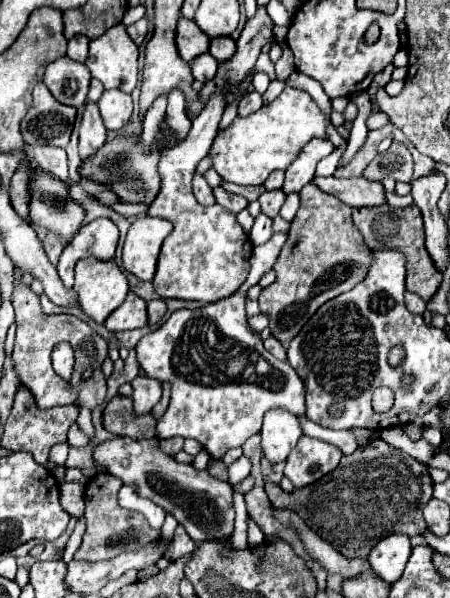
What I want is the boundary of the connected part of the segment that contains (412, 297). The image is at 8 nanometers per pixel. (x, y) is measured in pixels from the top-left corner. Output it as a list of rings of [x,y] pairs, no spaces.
[[[406,292],[406,306],[408,306],[408,310],[412,312],[412,314],[424,314],[424,310],[426,310],[426,302],[420,298],[420,296],[416,296],[416,294],[412,294],[412,292]]]

